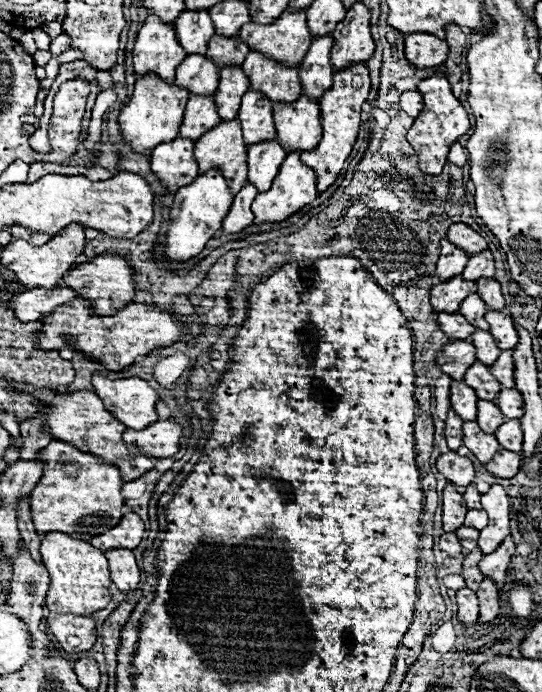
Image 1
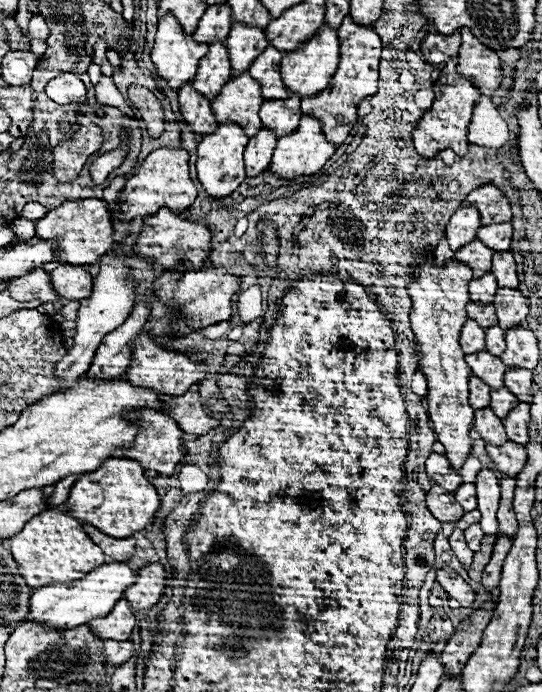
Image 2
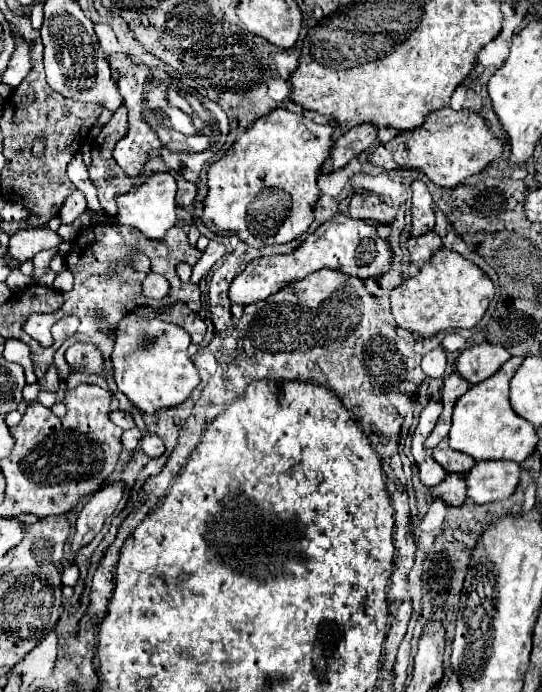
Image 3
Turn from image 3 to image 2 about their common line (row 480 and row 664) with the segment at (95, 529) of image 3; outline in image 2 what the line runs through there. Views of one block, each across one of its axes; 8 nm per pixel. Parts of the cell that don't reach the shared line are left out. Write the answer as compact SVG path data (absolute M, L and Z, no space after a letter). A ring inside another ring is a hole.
M104 640L102 654L104 654L104 660L106 660L108 664L120 666L120 664L124 664L124 662L132 656L132 650L134 650L134 644L132 644L130 640L124 640L124 642Z

